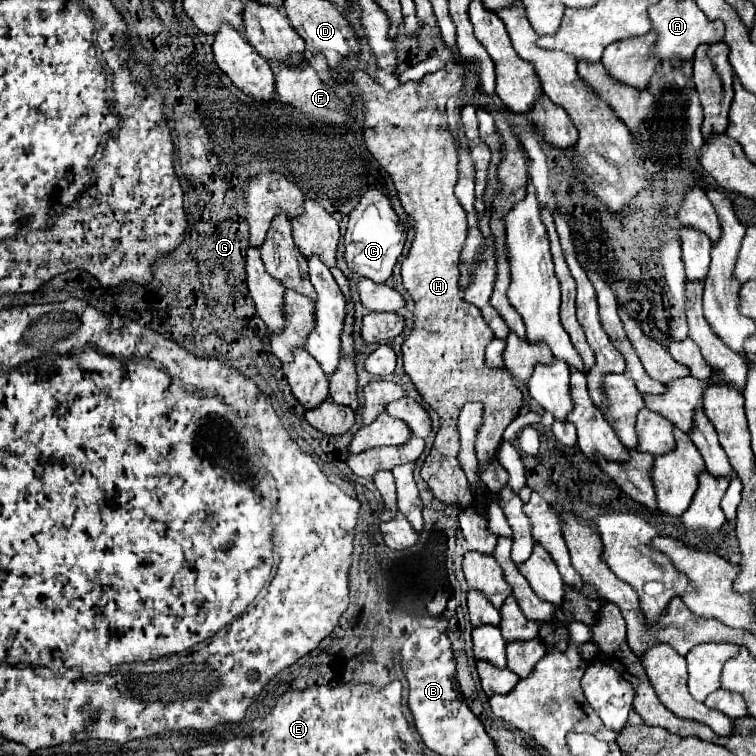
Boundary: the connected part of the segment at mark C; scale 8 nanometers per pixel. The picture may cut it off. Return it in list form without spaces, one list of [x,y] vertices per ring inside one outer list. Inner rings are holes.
[[[369,189],[361,197],[357,207],[349,213],[349,225],[345,233],[345,263],[353,273],[361,277],[367,277],[375,283],[385,283],[391,277],[393,267],[403,253],[405,239],[405,227],[395,215],[389,199],[381,191]]]

